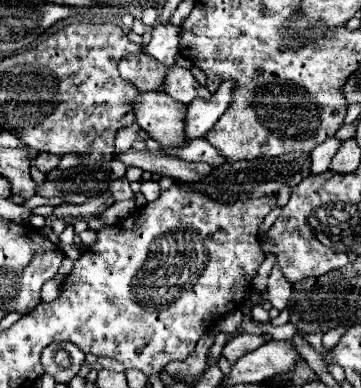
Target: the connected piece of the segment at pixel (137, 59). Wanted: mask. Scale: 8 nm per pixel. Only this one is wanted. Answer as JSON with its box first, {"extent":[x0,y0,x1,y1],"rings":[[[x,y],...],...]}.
{"extent":[120,52,166,90],"rings":[[[144,52],[128,54],[120,60],[120,76],[130,80],[138,90],[162,90],[164,72],[166,66]]]}

